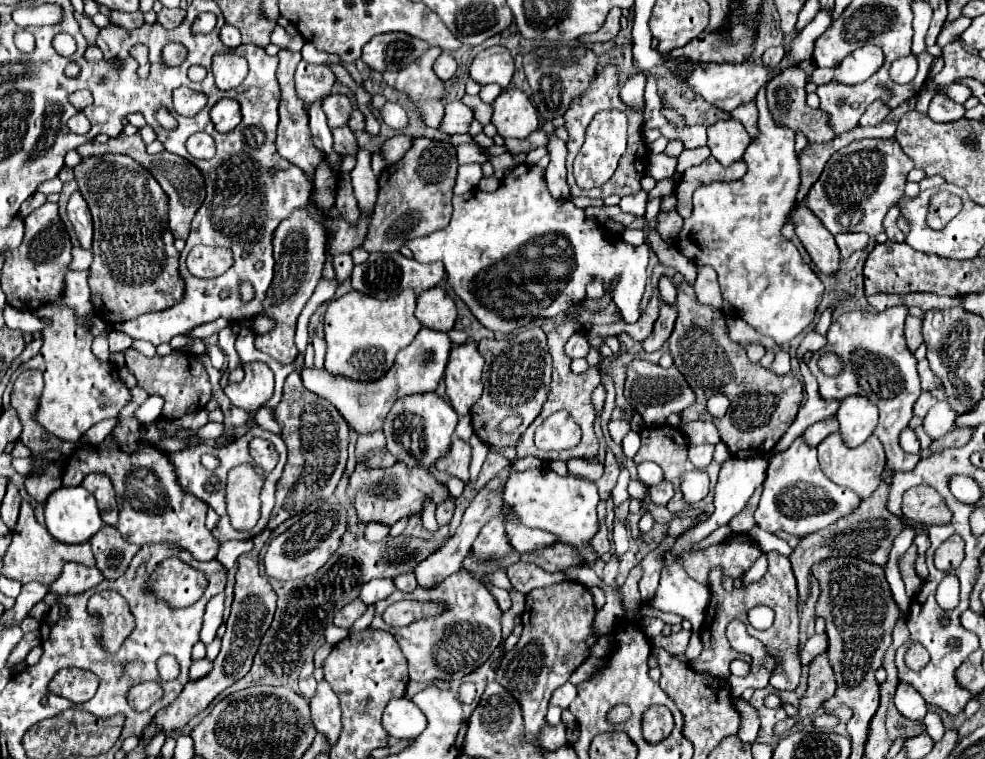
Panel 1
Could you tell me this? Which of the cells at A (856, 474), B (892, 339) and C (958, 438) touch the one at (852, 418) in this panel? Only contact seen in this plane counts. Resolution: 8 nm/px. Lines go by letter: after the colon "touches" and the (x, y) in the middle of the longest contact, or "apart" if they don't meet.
A: touches (852, 447)
B: touches (869, 401)
C: apart

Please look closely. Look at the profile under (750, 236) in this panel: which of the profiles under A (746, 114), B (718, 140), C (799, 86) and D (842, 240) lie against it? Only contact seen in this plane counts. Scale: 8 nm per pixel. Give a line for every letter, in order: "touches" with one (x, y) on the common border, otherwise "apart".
A: touches (757, 118)
B: touches (745, 148)
C: touches (771, 114)
D: apart

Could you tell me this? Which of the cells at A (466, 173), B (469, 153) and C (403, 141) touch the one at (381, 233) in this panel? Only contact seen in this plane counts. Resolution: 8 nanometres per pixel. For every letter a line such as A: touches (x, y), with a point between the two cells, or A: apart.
A: touches (455, 180)
B: touches (457, 156)
C: touches (403, 154)

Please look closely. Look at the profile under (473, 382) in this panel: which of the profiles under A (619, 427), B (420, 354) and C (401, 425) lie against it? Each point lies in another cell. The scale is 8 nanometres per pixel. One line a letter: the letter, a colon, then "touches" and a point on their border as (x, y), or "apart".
A: apart
B: touches (447, 362)
C: touches (453, 407)

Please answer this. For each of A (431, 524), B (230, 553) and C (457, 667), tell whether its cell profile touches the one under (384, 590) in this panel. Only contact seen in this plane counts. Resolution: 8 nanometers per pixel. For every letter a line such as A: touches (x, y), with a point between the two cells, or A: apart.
A: apart
B: apart
C: touches (386, 597)

